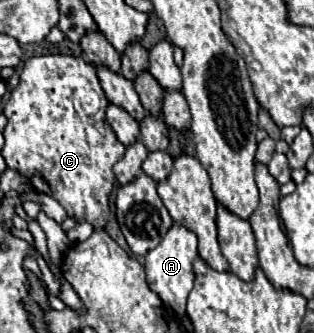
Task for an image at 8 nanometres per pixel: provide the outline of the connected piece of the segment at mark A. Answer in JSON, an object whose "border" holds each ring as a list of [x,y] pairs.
{"border":[[[173,223],[171,231],[165,235],[165,239],[145,255],[145,273],[147,273],[147,283],[149,289],[165,303],[167,309],[177,313],[179,317],[185,315],[185,303],[187,295],[193,287],[193,261],[197,257],[197,237],[181,227],[179,223]]]}

